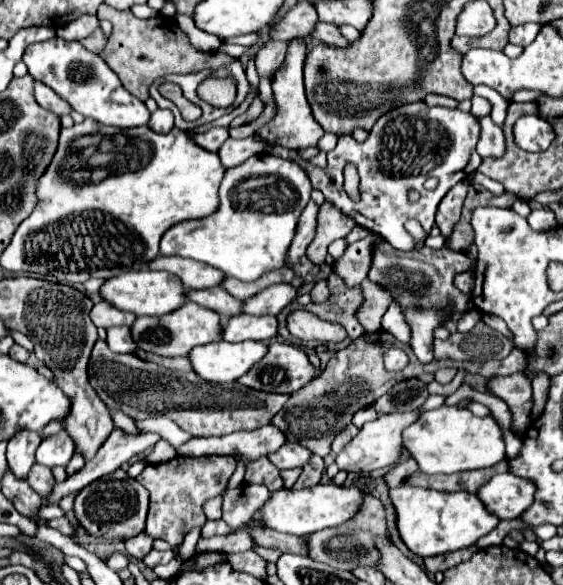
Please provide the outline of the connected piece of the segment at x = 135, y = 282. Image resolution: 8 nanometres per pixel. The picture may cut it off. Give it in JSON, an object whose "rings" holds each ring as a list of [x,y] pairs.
{"rings":[[[137,270],[137,272],[125,272],[115,278],[109,278],[101,286],[99,294],[103,300],[115,304],[125,312],[133,312],[137,316],[163,316],[185,304],[187,288],[183,286],[183,282],[179,282],[175,274],[155,272],[155,270]]]}

